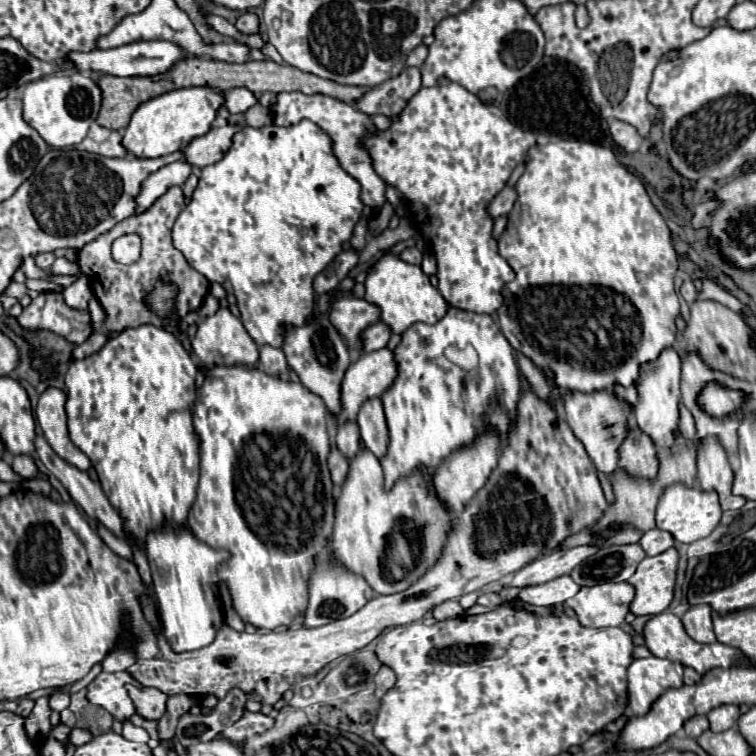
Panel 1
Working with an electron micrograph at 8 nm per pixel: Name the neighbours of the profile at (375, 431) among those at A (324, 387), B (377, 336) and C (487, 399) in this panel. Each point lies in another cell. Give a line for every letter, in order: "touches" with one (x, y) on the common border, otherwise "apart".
A: apart
B: apart
C: touches (387, 427)

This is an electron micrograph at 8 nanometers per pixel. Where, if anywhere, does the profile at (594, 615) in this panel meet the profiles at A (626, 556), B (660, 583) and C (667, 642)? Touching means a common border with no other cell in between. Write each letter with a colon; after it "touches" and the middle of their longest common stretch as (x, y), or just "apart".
A: touches (604, 582)
B: touches (633, 595)
C: apart

